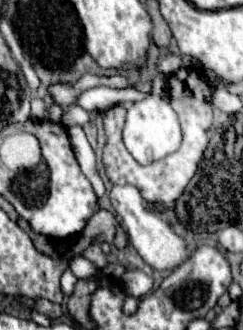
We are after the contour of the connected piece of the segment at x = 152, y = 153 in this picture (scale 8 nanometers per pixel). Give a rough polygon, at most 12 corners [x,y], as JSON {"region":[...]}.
{"region":[[168,97],[128,107],[126,149],[138,163],[180,147],[178,115]]}

